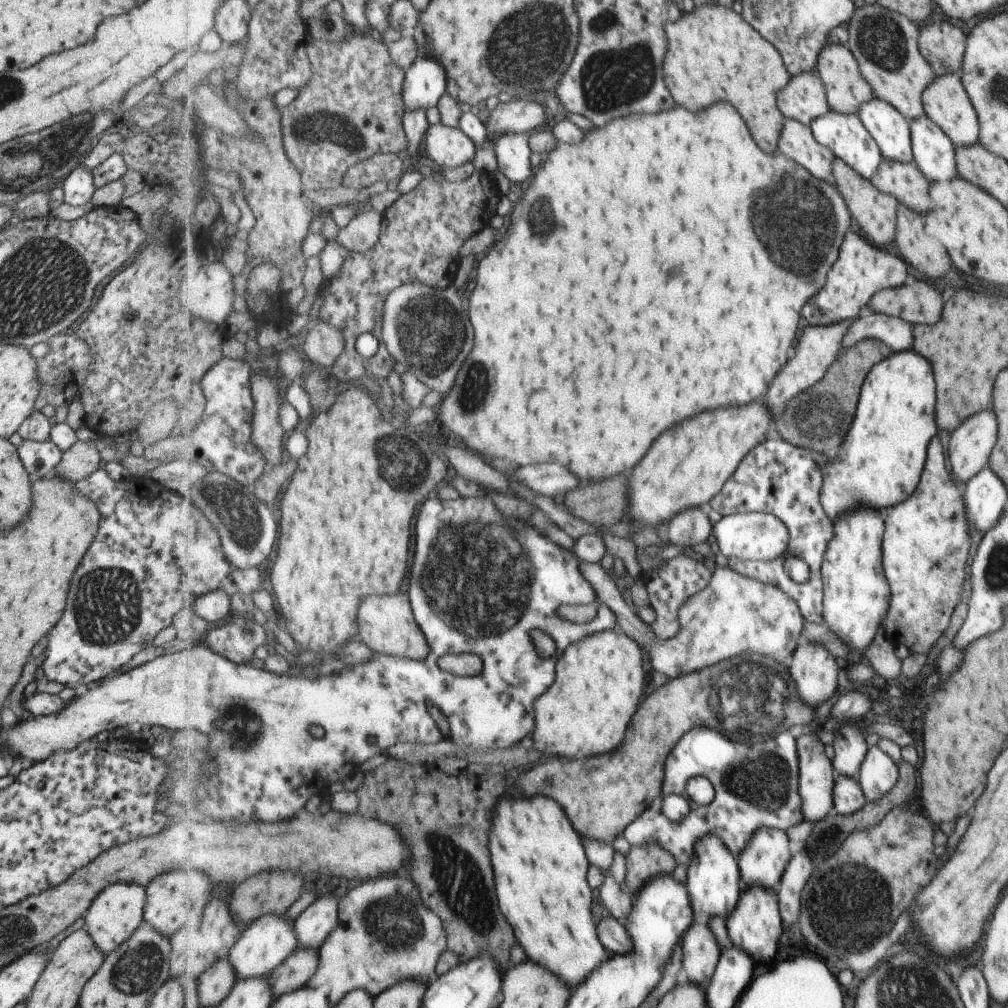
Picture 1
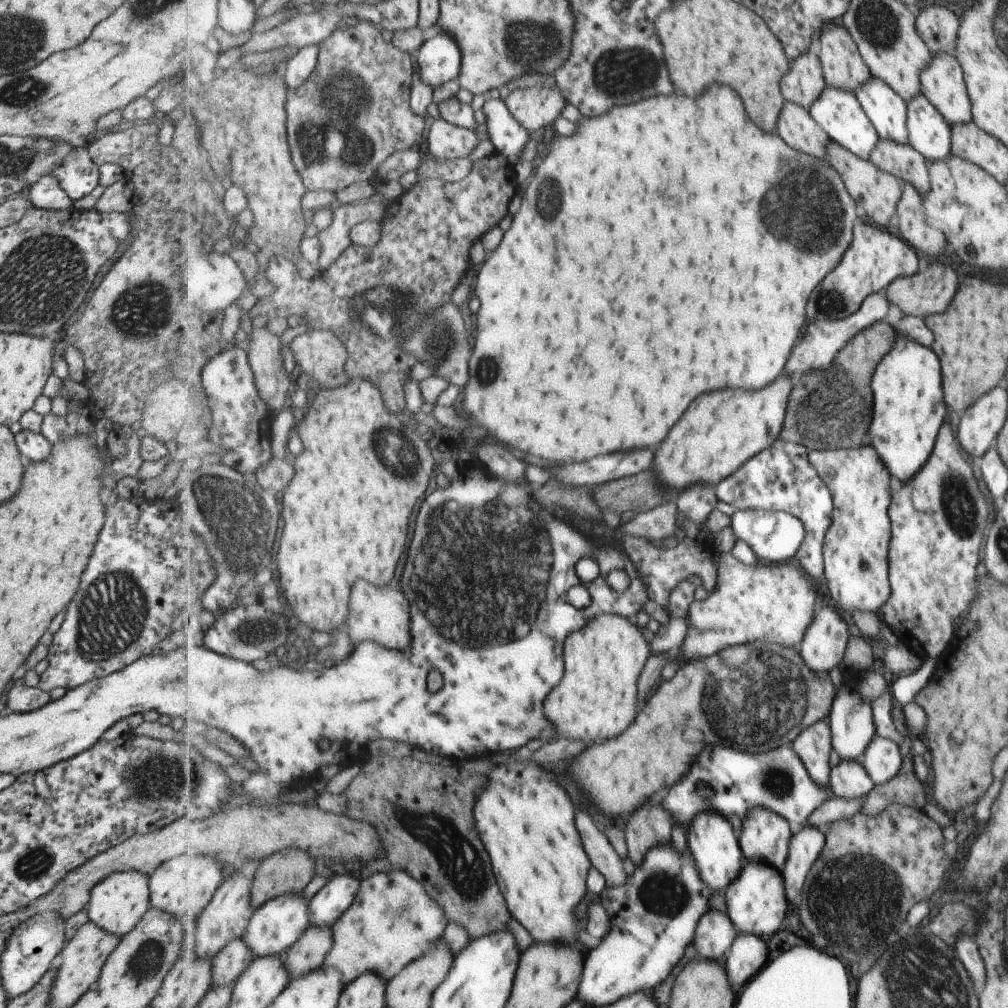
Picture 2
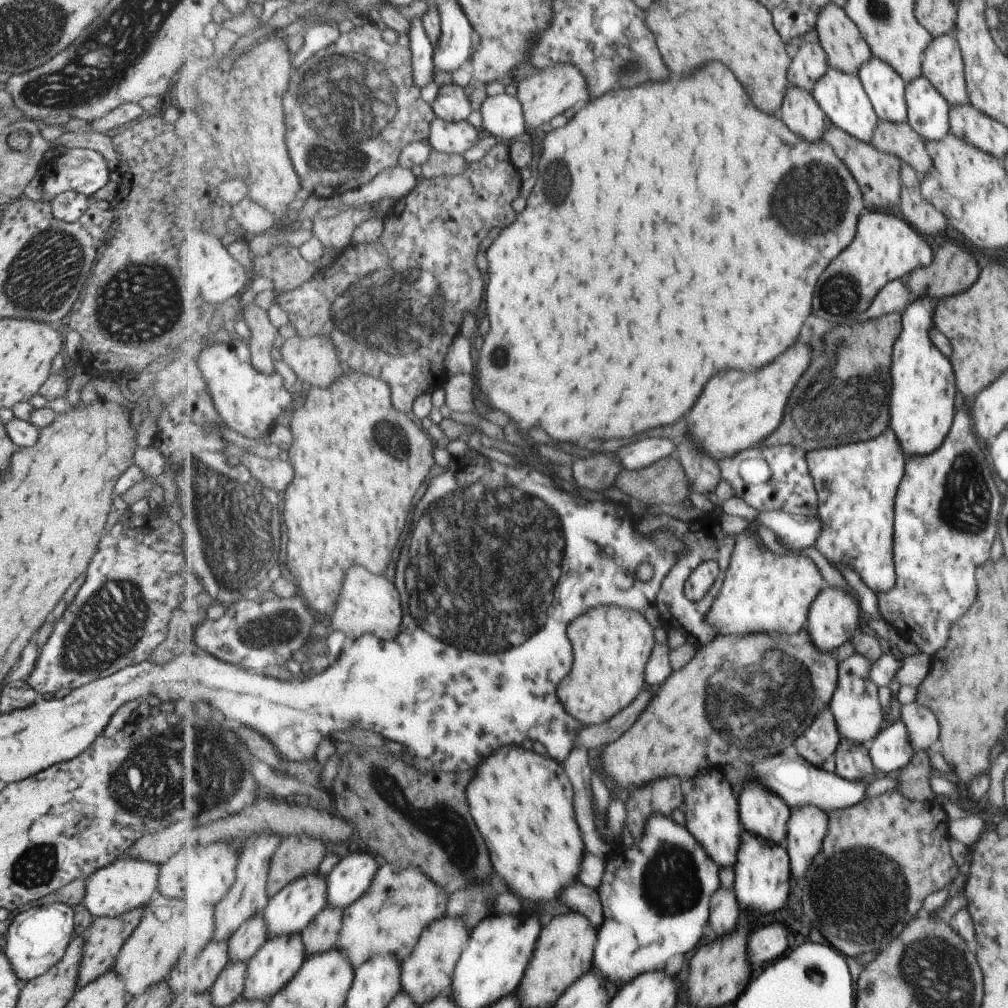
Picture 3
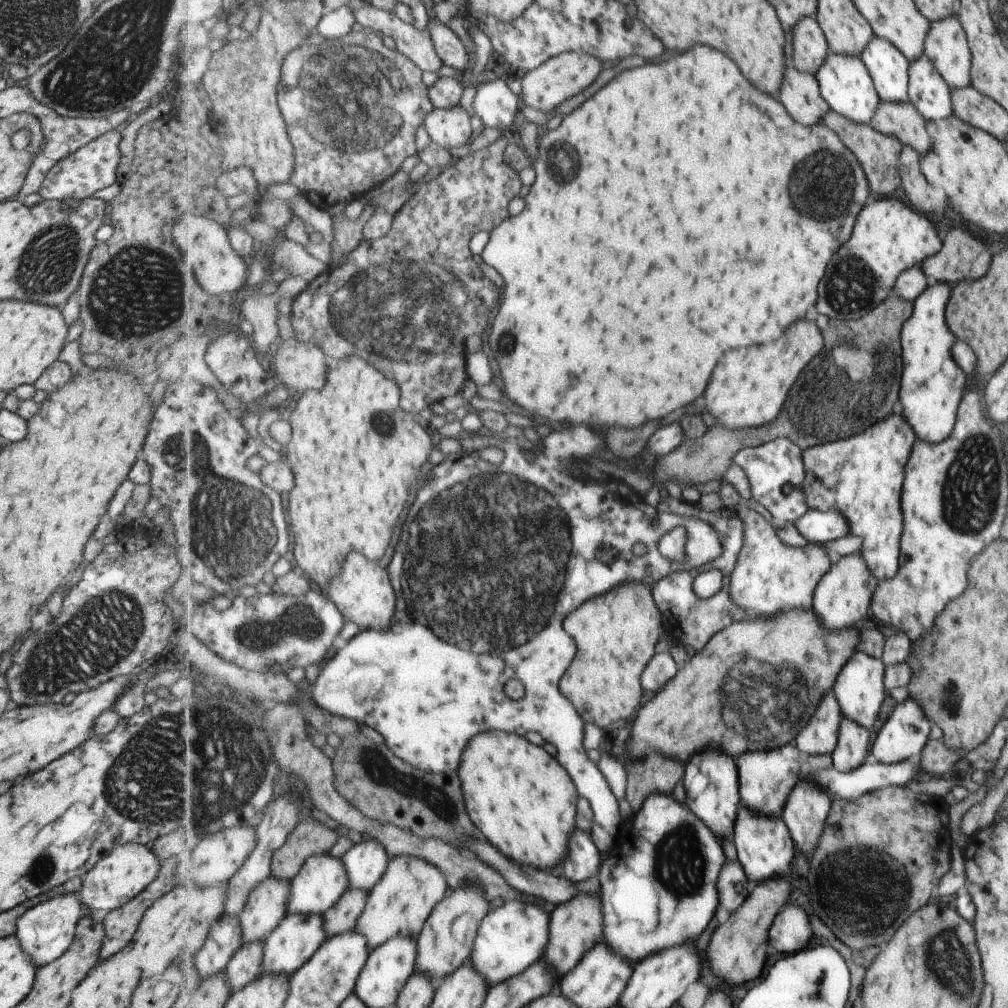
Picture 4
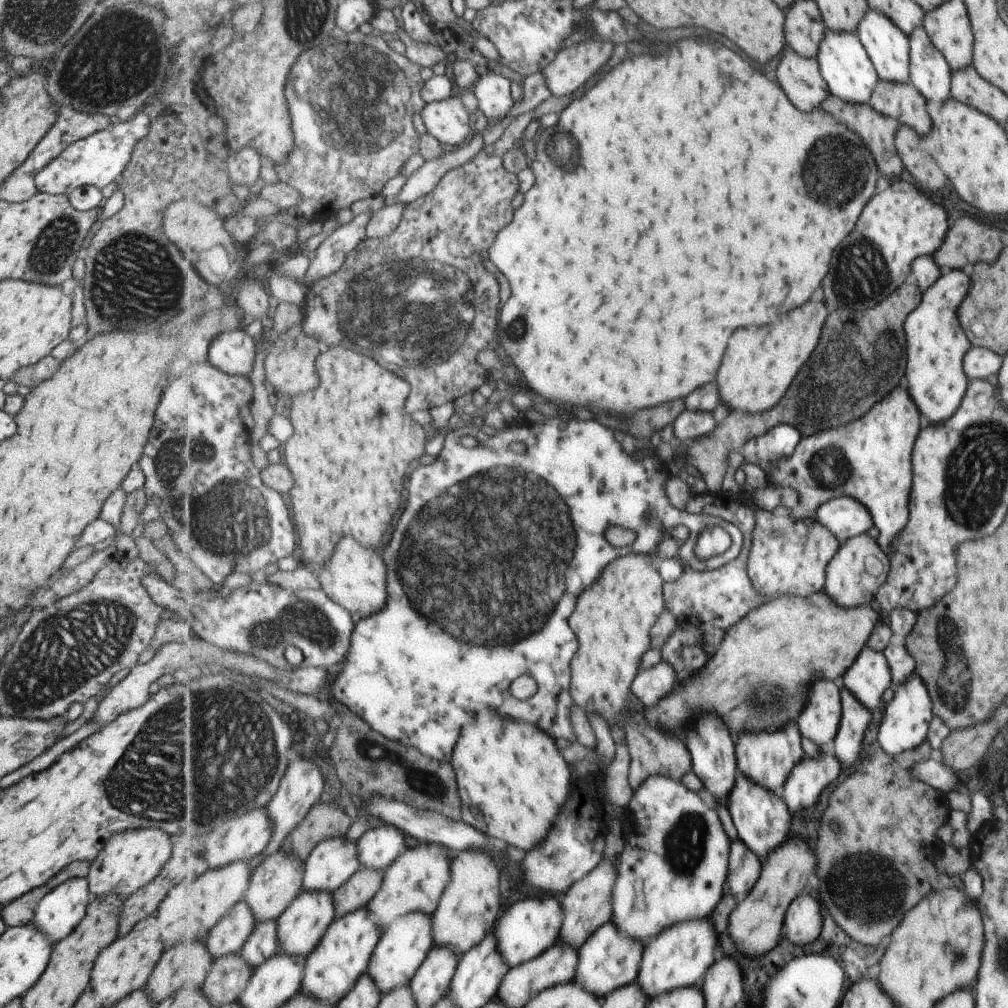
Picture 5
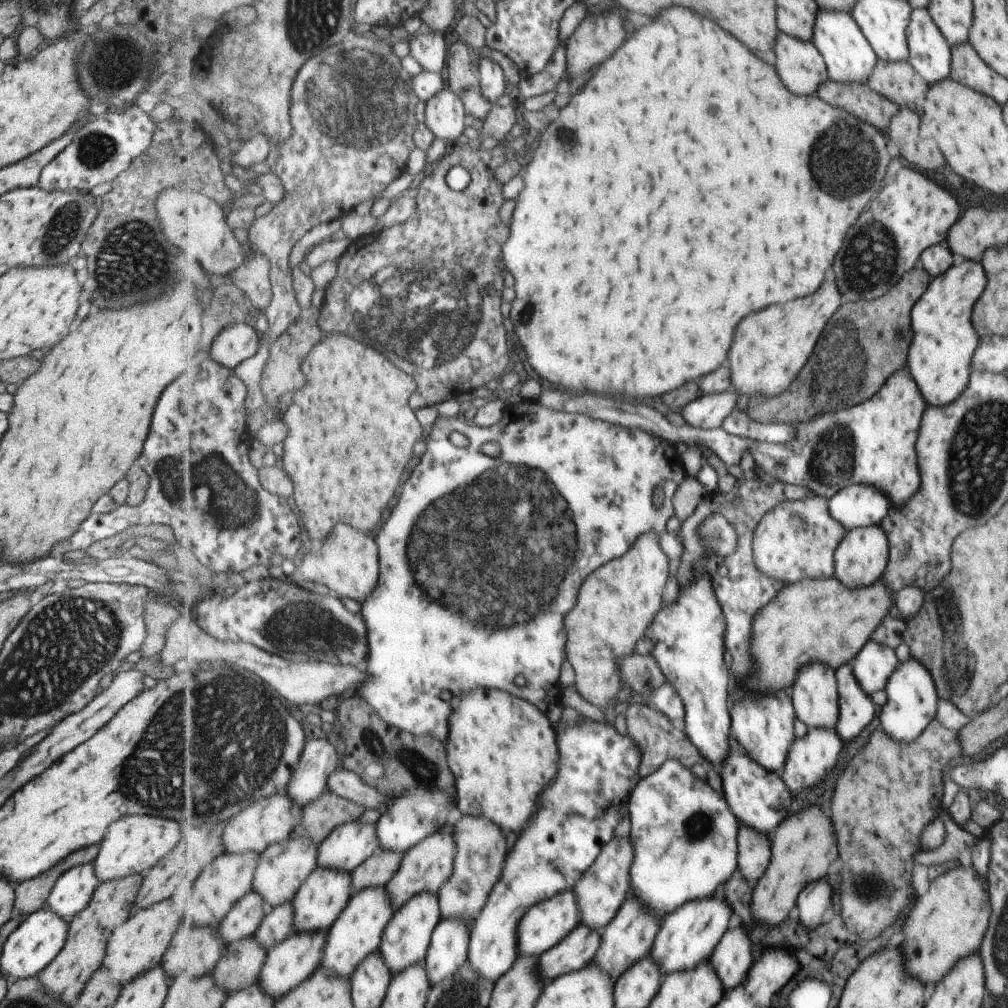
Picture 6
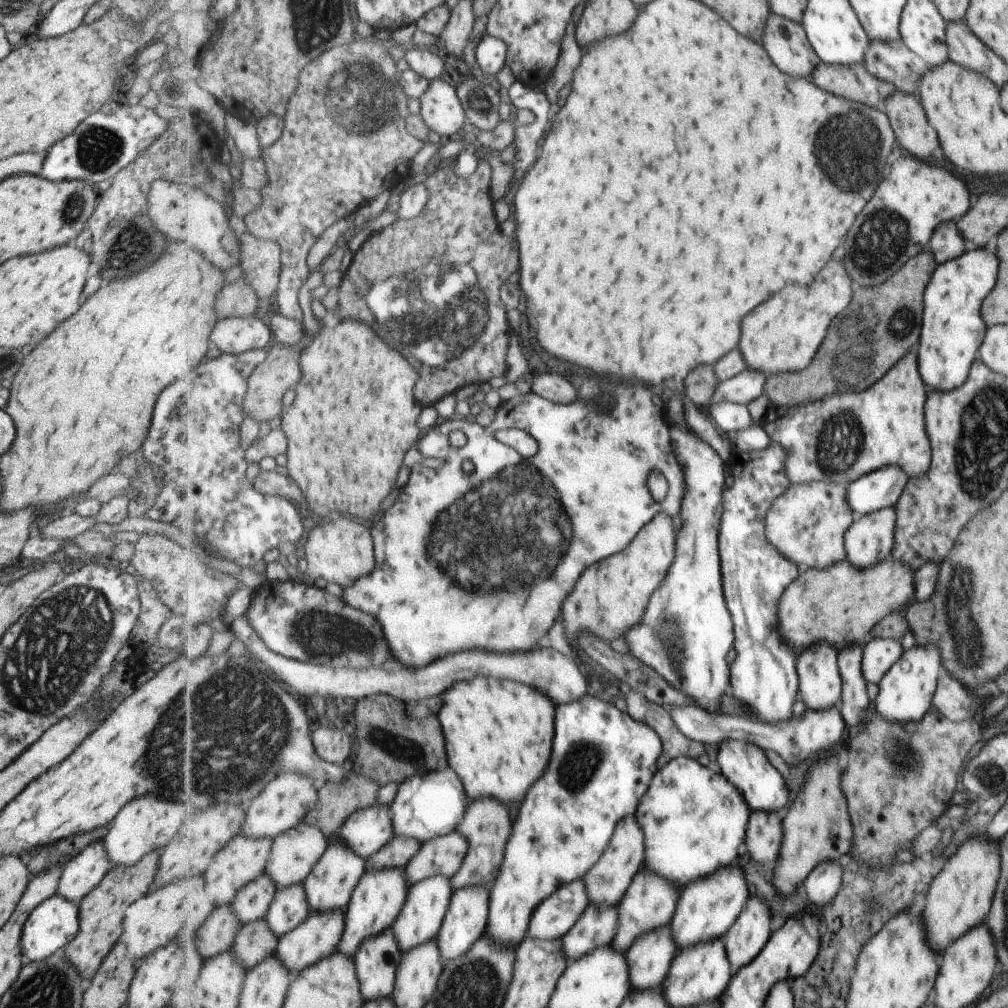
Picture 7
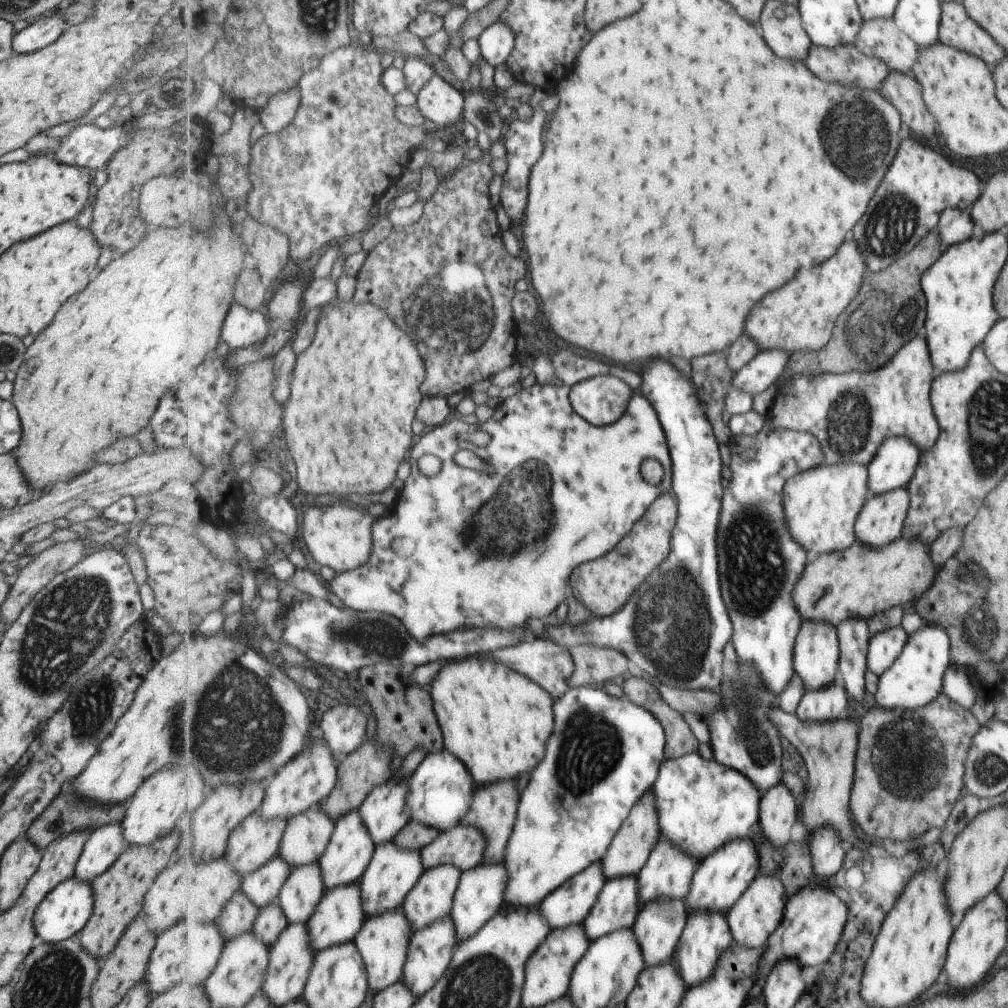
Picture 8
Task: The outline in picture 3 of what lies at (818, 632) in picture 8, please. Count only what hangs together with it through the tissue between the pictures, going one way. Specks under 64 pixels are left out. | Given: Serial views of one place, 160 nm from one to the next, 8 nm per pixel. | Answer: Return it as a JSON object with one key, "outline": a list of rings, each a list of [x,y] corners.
{"outline":[[[829,708],[795,741],[794,749],[803,760],[819,767],[837,752],[842,739],[835,715]]]}

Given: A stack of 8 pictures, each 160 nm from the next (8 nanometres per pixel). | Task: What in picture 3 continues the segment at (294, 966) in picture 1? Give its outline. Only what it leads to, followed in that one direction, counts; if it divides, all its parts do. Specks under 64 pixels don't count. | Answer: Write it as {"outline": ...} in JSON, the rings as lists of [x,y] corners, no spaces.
{"outline":[[[329,905],[325,911],[320,912],[301,933],[308,956],[321,954],[337,947],[343,923],[343,909]]]}

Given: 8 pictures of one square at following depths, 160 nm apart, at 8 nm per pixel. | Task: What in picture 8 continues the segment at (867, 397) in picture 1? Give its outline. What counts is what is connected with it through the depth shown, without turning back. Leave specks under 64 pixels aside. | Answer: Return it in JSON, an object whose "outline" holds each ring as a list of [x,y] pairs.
{"outline":[[[999,231],[975,234],[944,248],[939,264],[923,276],[927,292],[927,328],[922,334],[929,345],[936,374],[959,371],[966,366],[973,346],[981,344],[997,320],[991,304],[993,282],[1007,256],[1007,238]]]}

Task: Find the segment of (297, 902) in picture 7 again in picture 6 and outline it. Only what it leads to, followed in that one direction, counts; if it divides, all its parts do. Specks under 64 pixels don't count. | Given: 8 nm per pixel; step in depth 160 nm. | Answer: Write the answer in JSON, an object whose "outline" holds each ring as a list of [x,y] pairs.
{"outline":[[[293,901],[284,902],[268,910],[268,914],[263,919],[255,937],[268,952],[276,944],[283,942],[297,931],[294,926],[294,920],[295,909]]]}

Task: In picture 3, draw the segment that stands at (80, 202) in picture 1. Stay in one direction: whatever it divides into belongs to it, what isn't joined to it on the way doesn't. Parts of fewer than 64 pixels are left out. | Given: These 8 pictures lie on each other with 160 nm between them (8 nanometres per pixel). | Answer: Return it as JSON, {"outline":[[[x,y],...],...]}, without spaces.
{"outline":[[[67,149],[50,161],[43,161],[37,173],[41,179],[42,200],[49,202],[65,190],[80,192],[89,197],[107,182],[109,170],[105,165],[105,160],[95,149]]]}

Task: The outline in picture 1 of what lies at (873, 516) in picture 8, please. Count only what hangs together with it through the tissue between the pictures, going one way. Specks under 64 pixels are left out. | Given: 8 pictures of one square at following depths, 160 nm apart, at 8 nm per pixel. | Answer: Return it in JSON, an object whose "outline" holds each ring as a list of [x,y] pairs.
{"outline":[[[805,640],[789,666],[800,697],[815,708],[836,693],[839,664],[835,657],[824,644]]]}

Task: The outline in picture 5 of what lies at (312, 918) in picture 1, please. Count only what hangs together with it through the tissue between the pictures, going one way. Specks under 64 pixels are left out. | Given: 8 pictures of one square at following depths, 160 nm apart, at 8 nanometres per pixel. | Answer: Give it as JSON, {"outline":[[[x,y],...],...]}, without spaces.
{"outline":[[[389,823],[369,828],[358,839],[364,868],[388,869],[408,848],[407,832]]]}

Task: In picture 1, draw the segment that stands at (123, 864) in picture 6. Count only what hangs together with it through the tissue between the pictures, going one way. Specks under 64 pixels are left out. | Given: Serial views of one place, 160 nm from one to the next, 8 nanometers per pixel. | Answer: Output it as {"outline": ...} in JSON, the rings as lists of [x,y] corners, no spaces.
{"outline":[[[111,883],[97,893],[91,901],[84,916],[84,928],[89,933],[95,946],[107,954],[117,948],[142,921],[142,910],[145,904],[145,889],[133,883]]]}

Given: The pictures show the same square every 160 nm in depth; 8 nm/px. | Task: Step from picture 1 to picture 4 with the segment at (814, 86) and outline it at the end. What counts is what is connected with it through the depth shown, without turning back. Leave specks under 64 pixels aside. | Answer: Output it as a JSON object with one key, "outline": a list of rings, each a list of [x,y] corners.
{"outline":[[[806,16],[792,29],[793,66],[801,72],[815,73],[825,64],[830,43],[817,16]]]}

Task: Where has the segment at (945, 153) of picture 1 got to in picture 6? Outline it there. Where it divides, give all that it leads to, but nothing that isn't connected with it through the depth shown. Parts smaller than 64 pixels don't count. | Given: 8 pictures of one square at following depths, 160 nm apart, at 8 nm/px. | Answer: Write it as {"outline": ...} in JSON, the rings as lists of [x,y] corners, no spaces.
{"outline":[[[921,7],[911,11],[911,40],[906,40],[906,44],[911,44],[911,60],[907,62],[929,86],[949,76],[952,57],[950,45],[947,44],[946,37],[942,35],[926,8]]]}

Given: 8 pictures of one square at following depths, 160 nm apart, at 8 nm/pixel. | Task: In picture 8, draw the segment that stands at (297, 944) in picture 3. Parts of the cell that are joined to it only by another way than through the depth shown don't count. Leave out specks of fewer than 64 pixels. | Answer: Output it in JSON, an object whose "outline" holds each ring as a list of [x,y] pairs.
{"outline":[[[360,808],[344,814],[337,820],[331,842],[328,844],[325,854],[319,860],[326,890],[361,882],[374,858],[375,849],[375,841],[369,829],[365,826]]]}

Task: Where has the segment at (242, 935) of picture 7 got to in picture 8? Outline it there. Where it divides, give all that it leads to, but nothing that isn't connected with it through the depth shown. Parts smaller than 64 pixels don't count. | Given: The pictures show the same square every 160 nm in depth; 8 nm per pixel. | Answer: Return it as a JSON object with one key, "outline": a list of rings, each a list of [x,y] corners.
{"outline":[[[275,902],[262,908],[254,924],[253,932],[263,940],[265,944],[268,944],[269,948],[272,948],[280,937],[280,934],[289,925],[290,920],[287,918],[283,907],[279,902]]]}

